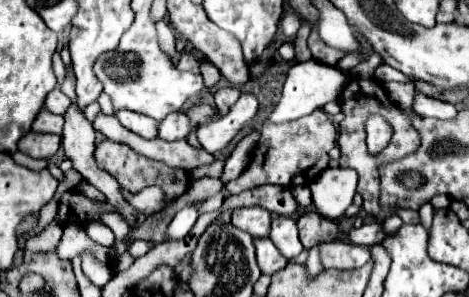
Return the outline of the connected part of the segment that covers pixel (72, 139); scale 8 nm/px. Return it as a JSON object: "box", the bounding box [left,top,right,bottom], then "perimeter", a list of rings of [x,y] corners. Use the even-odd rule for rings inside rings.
{"box":[60,71,142,227],"perimeter":[[[66,71],[66,79],[64,79],[64,83],[60,85],[60,89],[74,101],[72,103],[72,107],[64,113],[64,119],[66,119],[66,123],[64,123],[64,131],[62,131],[62,147],[64,147],[64,155],[72,161],[72,165],[74,165],[74,169],[76,171],[80,171],[82,173],[82,177],[84,179],[88,179],[88,183],[92,183],[96,189],[100,189],[106,197],[108,197],[108,203],[110,205],[116,205],[118,207],[118,211],[128,219],[128,223],[132,225],[132,227],[136,227],[136,225],[140,225],[142,223],[142,213],[140,211],[136,211],[132,205],[128,205],[124,199],[122,199],[122,195],[120,195],[120,185],[116,183],[116,179],[112,177],[112,175],[108,175],[106,171],[102,171],[102,169],[98,169],[98,165],[96,165],[96,161],[94,161],[94,137],[96,137],[96,133],[94,133],[94,127],[92,127],[92,123],[84,117],[84,113],[82,111],[78,111],[78,107],[76,107],[76,93],[74,93],[74,73],[72,71]]]}

